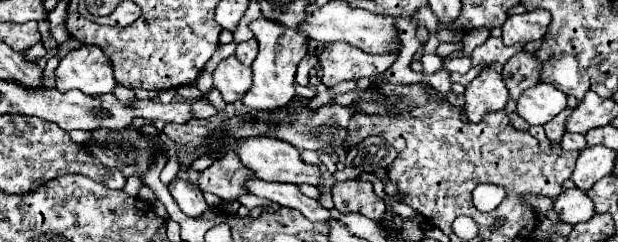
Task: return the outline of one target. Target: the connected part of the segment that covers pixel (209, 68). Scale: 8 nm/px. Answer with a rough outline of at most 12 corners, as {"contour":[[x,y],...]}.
{"contour":[[219,44],[203,72],[212,74],[220,61],[235,53],[237,44]]}

